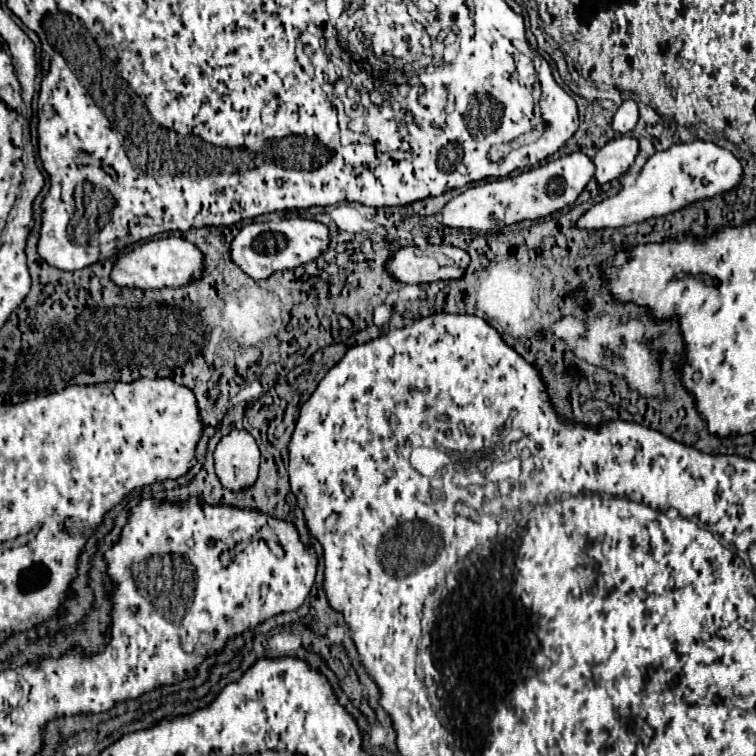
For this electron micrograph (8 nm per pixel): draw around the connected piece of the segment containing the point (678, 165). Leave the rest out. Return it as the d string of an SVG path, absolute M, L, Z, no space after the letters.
M694 140L686 144L674 144L668 150L656 152L642 168L642 174L632 186L624 186L618 194L594 204L588 212L582 214L576 228L600 230L600 228L620 228L648 218L664 216L674 210L680 210L696 200L712 198L716 194L728 192L740 184L742 166L738 158L716 146L714 142Z

